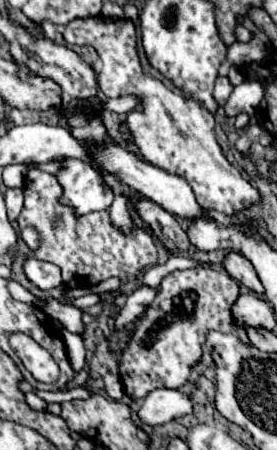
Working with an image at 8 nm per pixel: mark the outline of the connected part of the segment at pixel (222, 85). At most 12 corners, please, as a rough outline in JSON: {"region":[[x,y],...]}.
{"region":[[218,77],[214,99],[220,107],[226,105],[232,85],[228,77]]}

